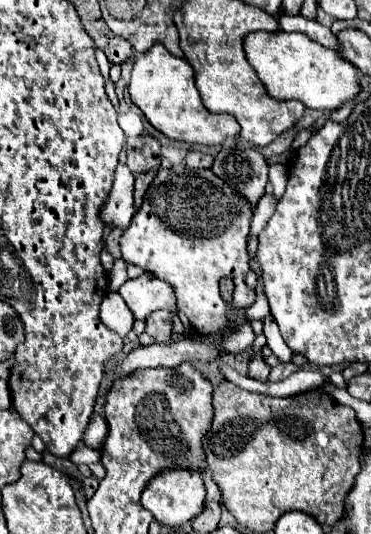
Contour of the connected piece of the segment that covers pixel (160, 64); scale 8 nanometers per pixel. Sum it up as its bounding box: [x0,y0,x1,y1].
[130,43,238,145]

